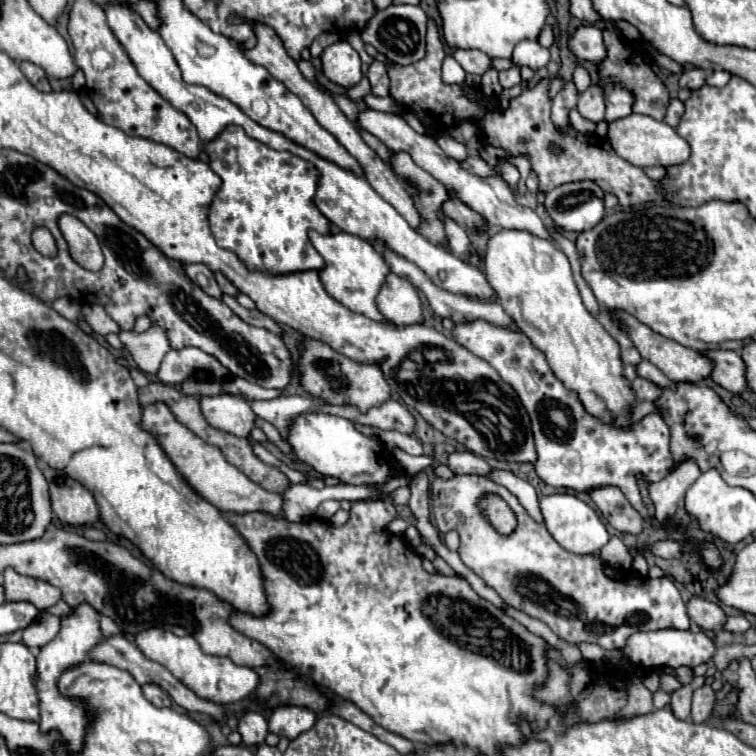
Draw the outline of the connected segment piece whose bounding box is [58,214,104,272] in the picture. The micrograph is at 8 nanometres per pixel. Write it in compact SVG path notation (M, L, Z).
M64 214L58 224L70 246L72 258L86 270L94 270L94 272L100 270L104 264L104 256L94 232L86 228L78 218L68 216L68 214Z

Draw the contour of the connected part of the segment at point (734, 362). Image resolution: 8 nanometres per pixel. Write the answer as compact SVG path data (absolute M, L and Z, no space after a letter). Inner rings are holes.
M712 350L706 352L714 362L716 368L712 372L712 380L716 384L720 384L722 388L726 388L732 394L742 394L748 390L748 382L746 382L746 364L740 358L738 352L730 352L730 350Z

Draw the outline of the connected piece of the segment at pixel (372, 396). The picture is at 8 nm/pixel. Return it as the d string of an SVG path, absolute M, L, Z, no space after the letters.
M304 336L300 344L300 386L308 390L310 396L322 400L322 404L350 404L356 406L362 414L368 412L374 406L380 406L390 400L390 386L382 374L380 364L360 364L350 358L344 358L340 352L328 348L322 340L314 340L310 336Z

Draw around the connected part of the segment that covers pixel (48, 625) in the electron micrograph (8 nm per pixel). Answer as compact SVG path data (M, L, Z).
M42 612L42 616L22 632L22 642L28 648L36 650L48 644L58 634L58 630L60 630L60 618L48 612Z

